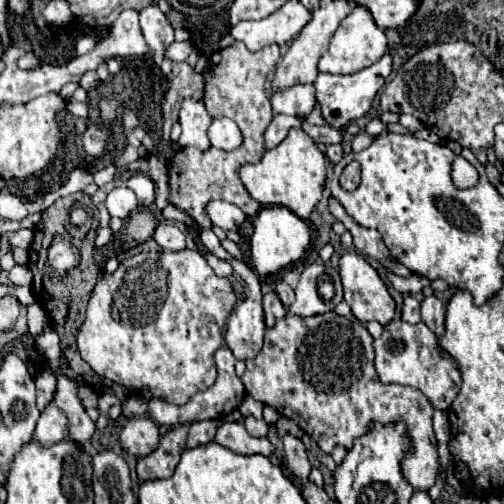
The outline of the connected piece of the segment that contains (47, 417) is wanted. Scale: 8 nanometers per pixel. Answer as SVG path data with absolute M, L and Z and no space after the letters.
M52 399L38 419L34 439L42 445L52 445L52 441L62 441L64 437L68 437L68 415Z

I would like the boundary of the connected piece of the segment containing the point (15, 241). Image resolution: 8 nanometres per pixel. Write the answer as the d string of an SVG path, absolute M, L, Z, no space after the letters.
M18 229L10 237L8 247L10 247L10 251L14 251L14 249L28 249L32 245L32 239L34 239L34 231L32 229Z

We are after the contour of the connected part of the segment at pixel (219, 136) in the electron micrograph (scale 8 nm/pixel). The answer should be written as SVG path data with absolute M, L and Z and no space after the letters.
M218 117L218 119L212 119L212 125L208 129L208 139L212 147L232 151L242 143L242 133L232 119Z

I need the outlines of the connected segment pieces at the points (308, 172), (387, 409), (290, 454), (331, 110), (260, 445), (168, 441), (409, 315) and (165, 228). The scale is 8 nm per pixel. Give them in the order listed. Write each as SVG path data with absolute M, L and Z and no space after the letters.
M292 129L292 133L288 133L278 147L268 149L258 163L246 163L238 175L250 197L260 205L280 205L296 213L300 219L308 219L322 197L326 157L304 131Z
M334 311L316 315L316 317L306 317L306 319L302 317L280 319L272 329L266 329L262 351L254 359L246 361L246 373L242 377L242 383L246 387L246 393L252 399L264 405L272 405L276 411L280 405L280 413L296 421L296 425L302 431L306 431L318 443L318 447L328 455L332 455L332 449L336 445L352 449L354 439L364 437L372 429L374 423L380 423L380 425L402 423L404 433L408 437L406 453L400 463L400 471L404 479L414 489L430 489L434 485L436 473L438 473L436 437L432 431L434 407L422 393L416 393L414 389L408 389L402 385L380 383L380 379L376 377L376 369L374 369L372 335L358 321L340 317Z
M286 435L282 439L282 443L284 443L284 455L286 455L288 467L294 471L294 475L298 475L298 479L302 483L306 483L308 481L308 473L310 473L310 463L308 463L306 449L304 449L302 441L296 439L296 437Z
M386 53L376 65L362 69L360 73L352 73L352 75L330 75L330 73L320 73L318 79L314 81L316 87L316 101L320 103L320 111L324 121L334 127L334 129L342 129L346 123L362 117L368 113L368 109L372 107L372 101L376 97L376 93L380 91L380 87L384 85L386 77L392 71L392 57Z
M234 421L234 423L222 423L216 431L216 437L214 437L216 443L220 443L222 447L238 453L238 455L256 455L256 453L262 453L264 457L270 457L274 447L270 445L270 441L266 437L262 439L254 439L246 433L244 425L240 421Z
M196 421L186 423L182 427L168 429L160 437L158 447L150 455L138 459L136 471L138 471L138 479L140 481L154 481L154 479L172 477L172 473L174 473L174 469L176 469L176 465L180 461L180 455L186 449L188 429L194 422Z
M404 295L404 307L402 307L402 319L406 323L420 323L420 301L412 295Z
M160 223L154 233L154 241L166 251L182 251L184 249L184 233L176 225Z

